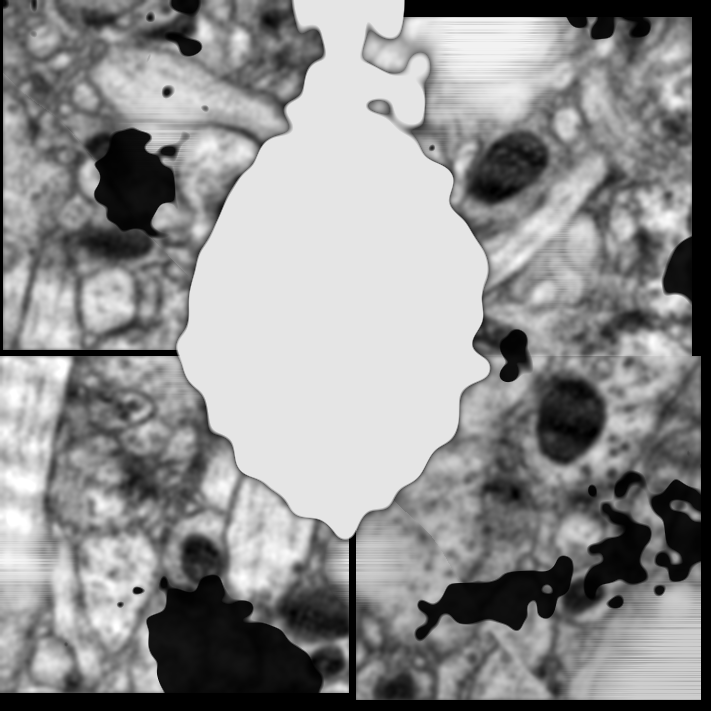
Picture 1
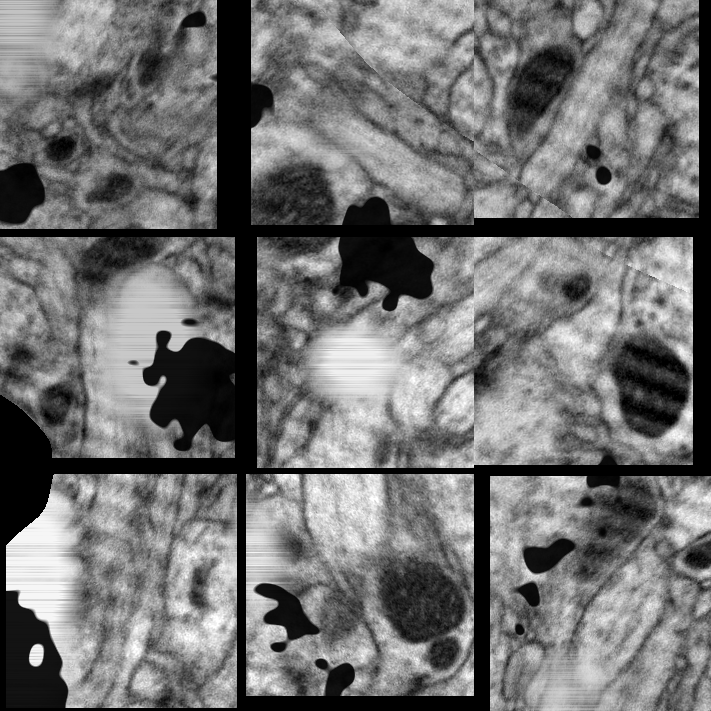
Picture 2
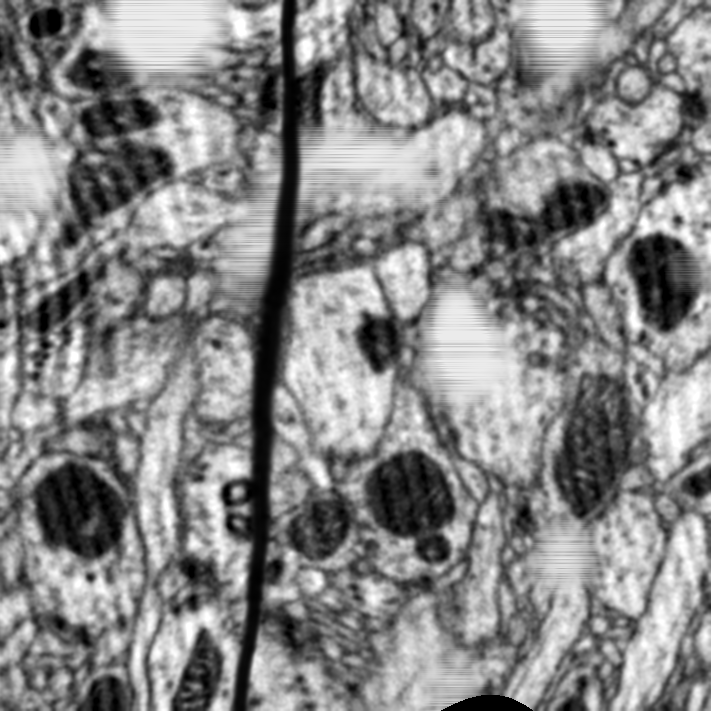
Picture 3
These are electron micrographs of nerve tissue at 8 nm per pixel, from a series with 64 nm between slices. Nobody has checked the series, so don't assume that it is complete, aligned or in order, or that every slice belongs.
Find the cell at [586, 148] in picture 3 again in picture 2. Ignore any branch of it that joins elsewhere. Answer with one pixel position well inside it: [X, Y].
[579, 208]

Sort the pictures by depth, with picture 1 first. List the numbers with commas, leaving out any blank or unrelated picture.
1, 2, 3

